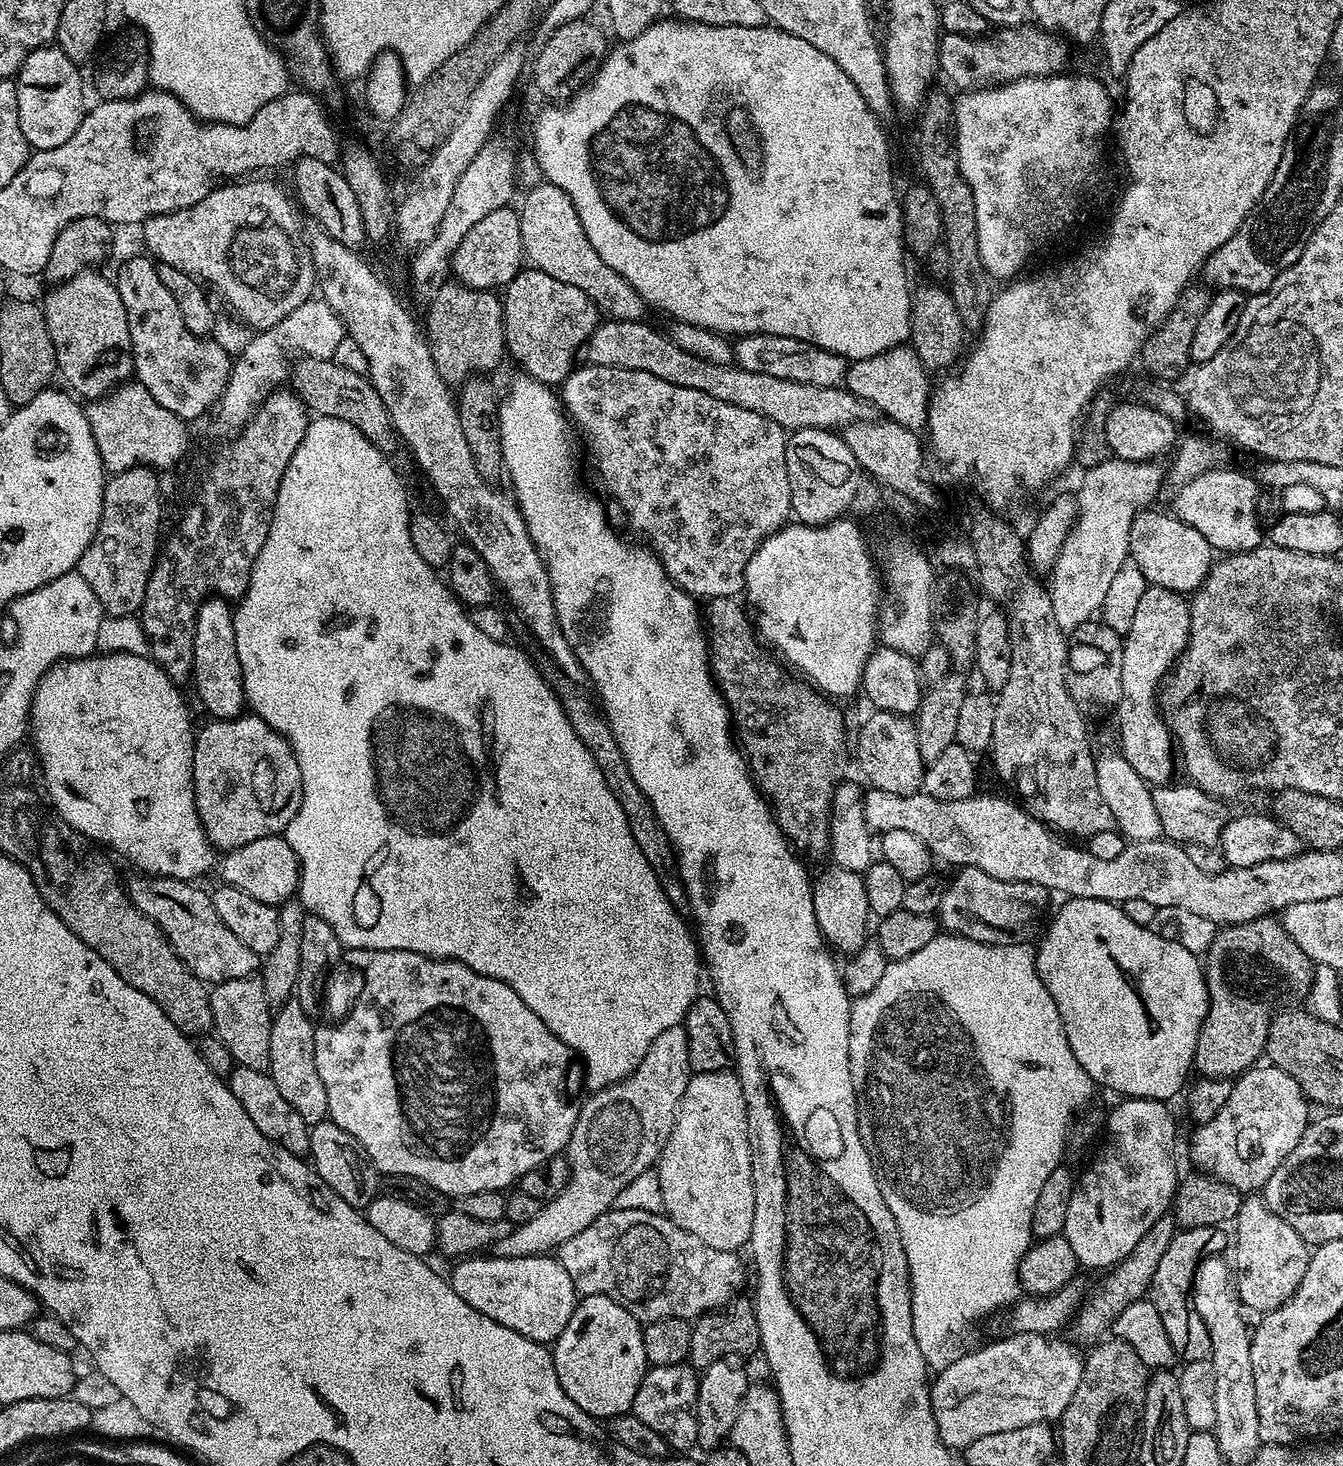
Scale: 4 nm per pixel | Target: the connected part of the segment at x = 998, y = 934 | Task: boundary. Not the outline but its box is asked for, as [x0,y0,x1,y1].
[938,867,1040,944]

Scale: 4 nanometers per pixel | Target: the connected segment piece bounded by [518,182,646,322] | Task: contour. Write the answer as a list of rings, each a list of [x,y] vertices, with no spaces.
[[[539,183],[518,204],[522,246],[527,263],[550,274],[550,278],[558,278],[558,282],[570,282],[570,286],[578,286],[578,290],[590,297],[605,317],[626,322],[644,320],[644,299],[638,290],[634,290],[634,286],[630,286],[630,282],[626,282],[626,278],[622,278],[622,274],[610,270],[610,266],[598,258],[598,250],[590,246],[590,238],[586,238],[586,230],[582,230],[574,202],[570,202],[568,195],[558,190],[558,186]]]

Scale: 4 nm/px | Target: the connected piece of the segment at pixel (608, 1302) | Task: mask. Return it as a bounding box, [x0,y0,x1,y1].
[551,1296,650,1418]

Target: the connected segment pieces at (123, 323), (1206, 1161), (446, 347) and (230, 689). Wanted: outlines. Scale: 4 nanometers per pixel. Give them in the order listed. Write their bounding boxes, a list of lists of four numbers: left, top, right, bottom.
[[42,270,134,402],[1188,1066,1310,1194],[426,282,505,386],[192,598,245,720]]

